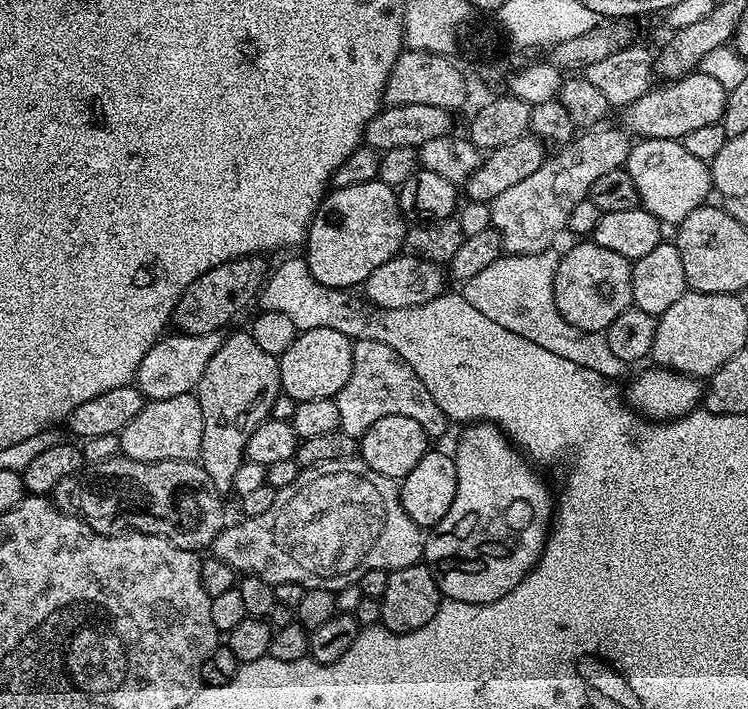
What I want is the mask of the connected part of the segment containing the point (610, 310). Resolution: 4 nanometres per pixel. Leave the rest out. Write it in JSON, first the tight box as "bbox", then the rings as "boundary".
{"bbox":[554,242,632,332],"boundary":[[[576,242],[568,253],[565,251],[560,257],[554,294],[558,310],[566,322],[583,332],[604,332],[610,322],[614,322],[614,318],[632,304],[632,264],[622,258],[622,254],[606,250],[606,246]]]}

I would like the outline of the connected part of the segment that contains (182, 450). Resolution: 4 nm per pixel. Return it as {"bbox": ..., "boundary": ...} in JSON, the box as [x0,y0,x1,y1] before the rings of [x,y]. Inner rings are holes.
{"bbox":[119,394,202,462],"boundary":[[[178,394],[178,398],[148,400],[134,418],[119,432],[120,452],[138,462],[196,460],[202,446],[202,406],[195,395]]]}

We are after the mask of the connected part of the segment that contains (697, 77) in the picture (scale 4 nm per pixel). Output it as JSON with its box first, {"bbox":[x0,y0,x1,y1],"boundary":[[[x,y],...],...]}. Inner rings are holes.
{"bbox":[623,70,729,141],"boundary":[[[693,70],[679,79],[669,79],[661,84],[661,88],[660,85],[652,87],[642,94],[642,98],[638,98],[638,102],[623,108],[623,127],[633,137],[640,140],[683,141],[692,130],[723,121],[729,89],[724,88],[722,82],[710,78],[710,74]]]}

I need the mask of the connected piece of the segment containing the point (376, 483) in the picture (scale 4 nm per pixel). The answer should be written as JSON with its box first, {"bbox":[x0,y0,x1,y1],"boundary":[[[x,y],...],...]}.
{"bbox":[211,458,425,593],"boundary":[[[359,458],[303,469],[290,486],[277,491],[274,506],[270,506],[266,514],[241,521],[241,524],[229,523],[220,531],[212,543],[211,555],[225,560],[237,573],[254,575],[273,586],[294,582],[305,588],[339,593],[340,588],[359,585],[366,570],[404,569],[419,563],[424,554],[425,533],[403,509],[397,481],[370,470]]]}

